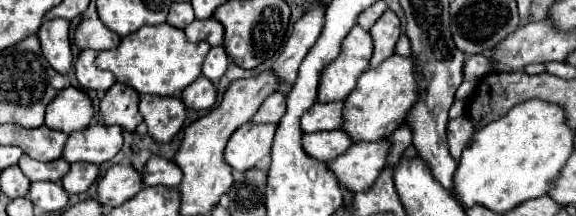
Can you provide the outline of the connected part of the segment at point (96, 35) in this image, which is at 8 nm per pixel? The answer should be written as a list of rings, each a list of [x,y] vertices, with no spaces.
[[[83,19],[79,27],[75,29],[73,41],[79,49],[93,49],[93,51],[105,51],[115,49],[121,41],[121,37],[113,31],[109,31],[99,19]]]

